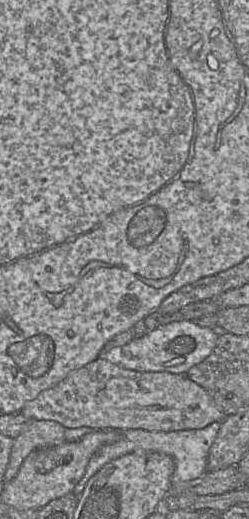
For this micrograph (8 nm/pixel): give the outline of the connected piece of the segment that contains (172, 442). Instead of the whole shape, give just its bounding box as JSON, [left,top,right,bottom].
[82,422,220,489]

